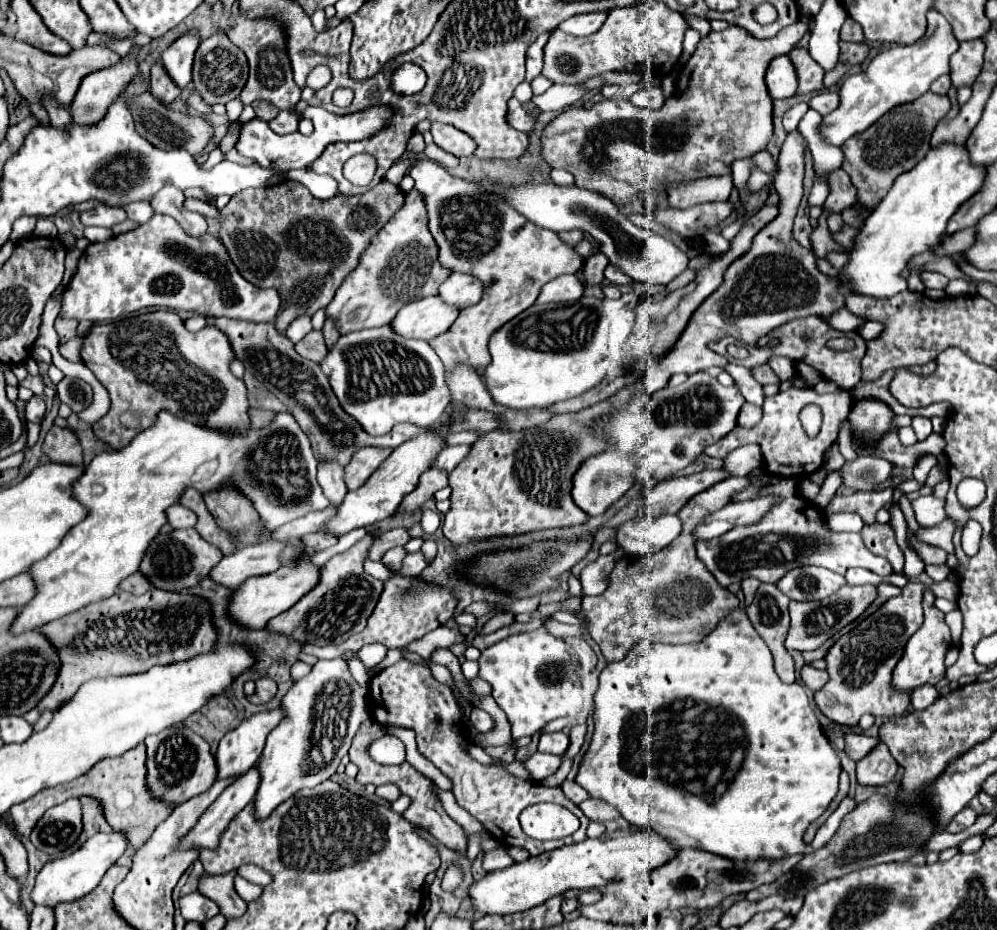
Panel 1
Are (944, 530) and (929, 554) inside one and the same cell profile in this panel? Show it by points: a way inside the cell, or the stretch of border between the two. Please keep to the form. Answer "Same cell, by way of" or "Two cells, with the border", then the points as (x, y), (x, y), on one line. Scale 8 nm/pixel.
Two cells, with the border (916, 534), (917, 538), (921, 542), (925, 542), (926, 544), (929, 544), (931, 546), (939, 547), (949, 554)

